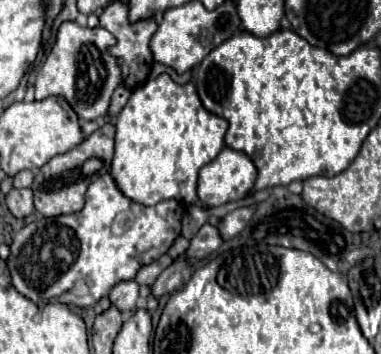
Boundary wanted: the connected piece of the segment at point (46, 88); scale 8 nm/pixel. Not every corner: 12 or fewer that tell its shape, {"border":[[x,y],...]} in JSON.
{"border":[[62,23],[36,75],[84,121],[104,117],[122,81],[102,27]]}

